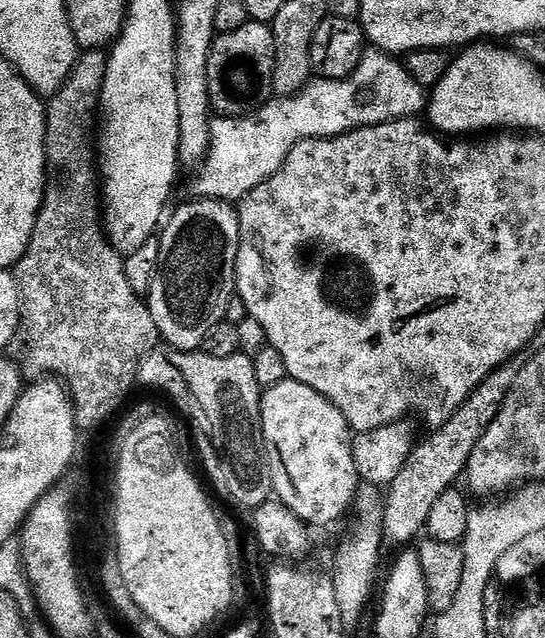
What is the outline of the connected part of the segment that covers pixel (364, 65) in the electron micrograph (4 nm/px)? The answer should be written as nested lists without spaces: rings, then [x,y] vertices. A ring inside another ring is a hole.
[[[366,50],[357,69],[347,78],[313,78],[301,92],[270,99],[269,103],[247,116],[217,116],[210,123],[209,152],[196,173],[193,188],[198,197],[206,200],[240,202],[248,192],[255,190],[255,186],[267,182],[271,174],[283,166],[287,154],[291,154],[299,141],[342,136],[344,132],[388,120],[417,118],[426,108],[426,88],[407,74],[404,63],[396,55]]]

